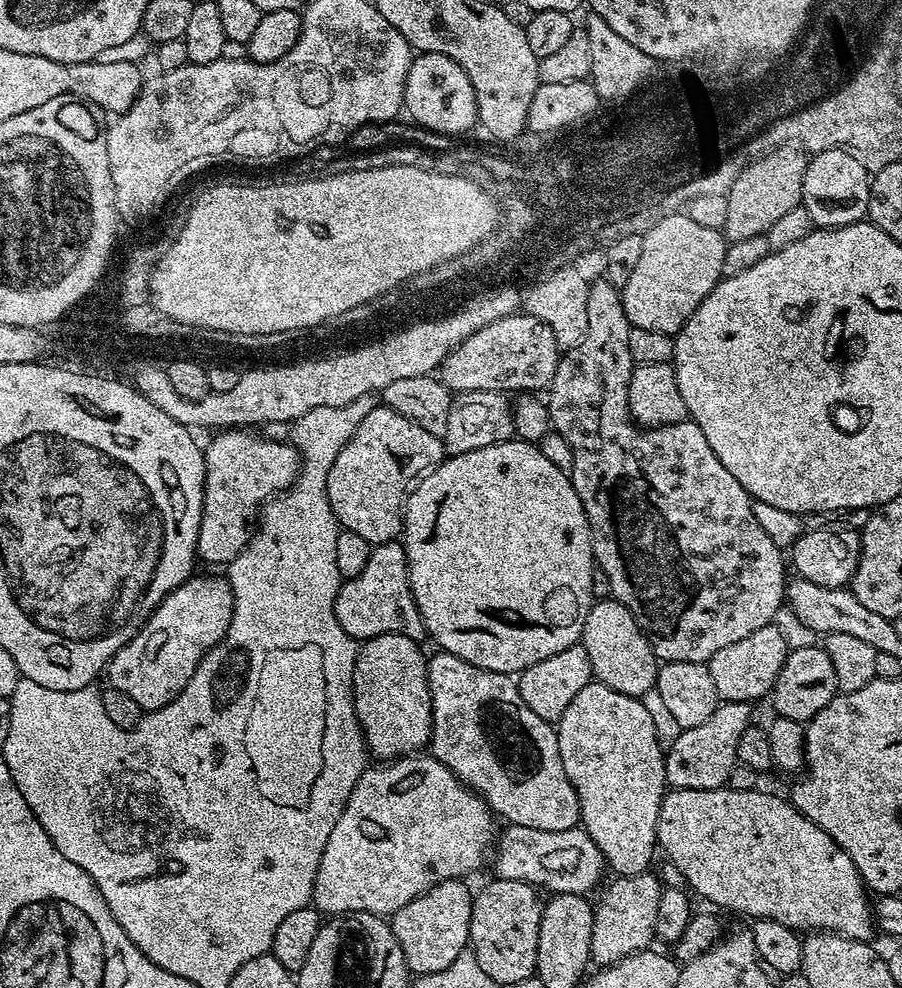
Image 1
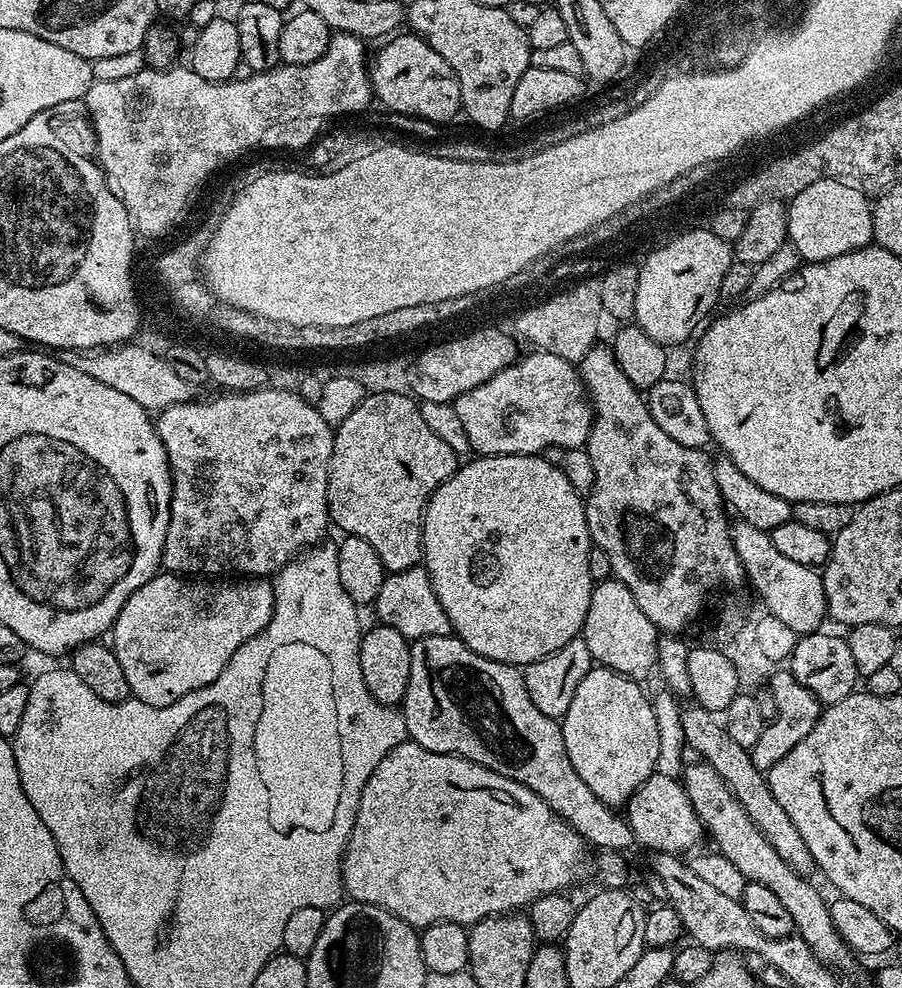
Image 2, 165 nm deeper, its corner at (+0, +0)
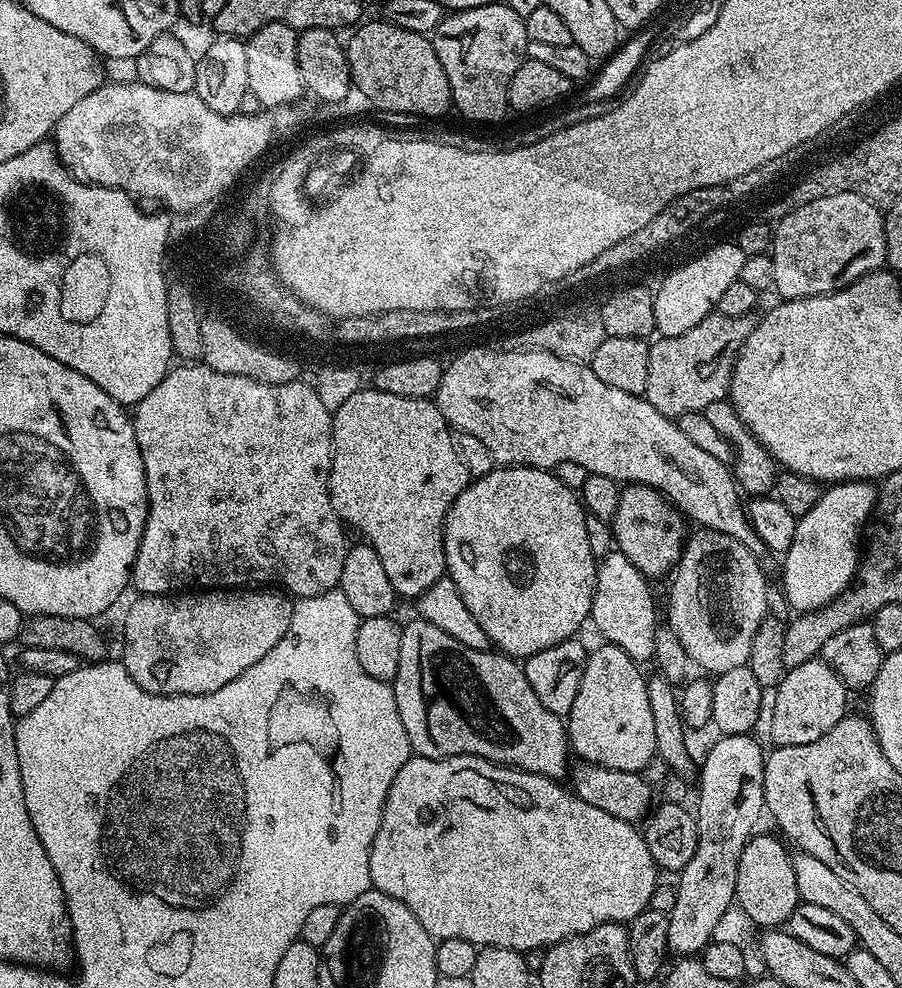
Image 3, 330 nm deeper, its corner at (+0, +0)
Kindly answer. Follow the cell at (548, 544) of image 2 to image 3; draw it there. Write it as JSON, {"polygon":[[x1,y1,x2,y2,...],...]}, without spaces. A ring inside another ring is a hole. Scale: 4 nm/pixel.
{"polygon":[[497,466,490,474,475,477,458,494,458,498,450,506,444,519,444,553,446,554,447,579,458,586,458,594,462,594,462,602,474,614,478,626,486,630,486,638,493,649,505,656,527,658,538,654,538,650,550,650,550,646,558,646,558,642,566,642,577,635,583,624,589,623,592,615,592,595,596,589,596,565,598,559,591,553,589,539,586,534,586,509,577,493,568,489,555,477,552,470,543,468,521,468,519,466]]}

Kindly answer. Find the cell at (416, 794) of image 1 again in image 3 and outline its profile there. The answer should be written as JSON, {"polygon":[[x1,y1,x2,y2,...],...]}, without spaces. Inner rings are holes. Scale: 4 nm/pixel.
{"polygon":[[413,754,406,766,398,770,398,778,394,778,390,794,386,794,380,829,378,834,374,834,374,842,370,846,372,888,402,901,415,914,418,922,422,922,433,940,439,942,446,938,466,938,466,942,477,946,509,948,521,954,529,954,535,948,547,950,553,944,603,924,627,925,648,907,650,894,654,894,658,883,656,875,656,863,636,824,627,824,622,818,614,818,614,814,606,814,606,810,598,810,598,806,590,806,590,802,582,802,582,798,578,798,563,783,533,772,505,768,480,756,447,756,435,760]]}

